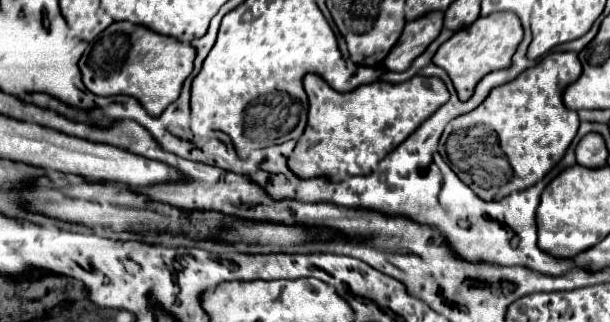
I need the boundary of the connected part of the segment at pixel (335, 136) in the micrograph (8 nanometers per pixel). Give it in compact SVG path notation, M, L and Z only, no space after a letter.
M309 73L303 79L305 93L309 97L309 119L305 133L297 141L291 159L287 161L289 169L299 177L299 179L311 179L311 177L325 177L329 181L337 181L347 175L367 175L373 173L373 169L379 165L379 161L393 151L399 143L403 143L427 117L431 117L441 105L449 101L449 91L445 83L439 77L421 77L415 75L413 79L405 83L385 83L385 81L375 81L357 87L351 93L337 93L327 83Z

